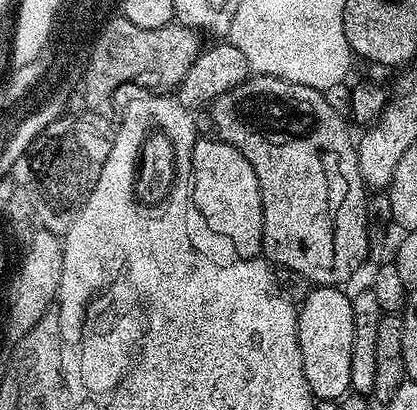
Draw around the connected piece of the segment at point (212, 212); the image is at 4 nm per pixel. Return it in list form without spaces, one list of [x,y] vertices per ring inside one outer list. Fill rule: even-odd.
[[[201,136],[193,145],[191,167],[193,199],[208,227],[231,240],[244,258],[258,257],[262,253],[262,196],[250,162],[233,145],[213,136]]]

